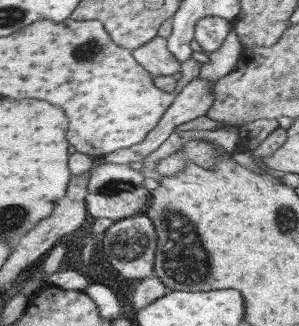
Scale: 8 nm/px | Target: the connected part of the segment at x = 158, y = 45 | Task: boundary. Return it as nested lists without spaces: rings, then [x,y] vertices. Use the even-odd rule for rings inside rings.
[[[156,36],[132,51],[134,59],[154,77],[180,72],[180,60],[172,55],[166,42],[165,38]]]

